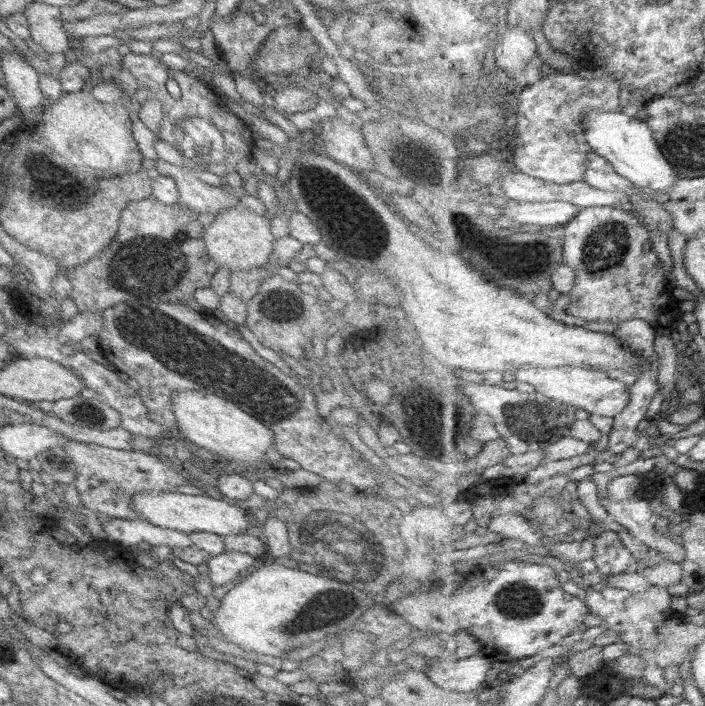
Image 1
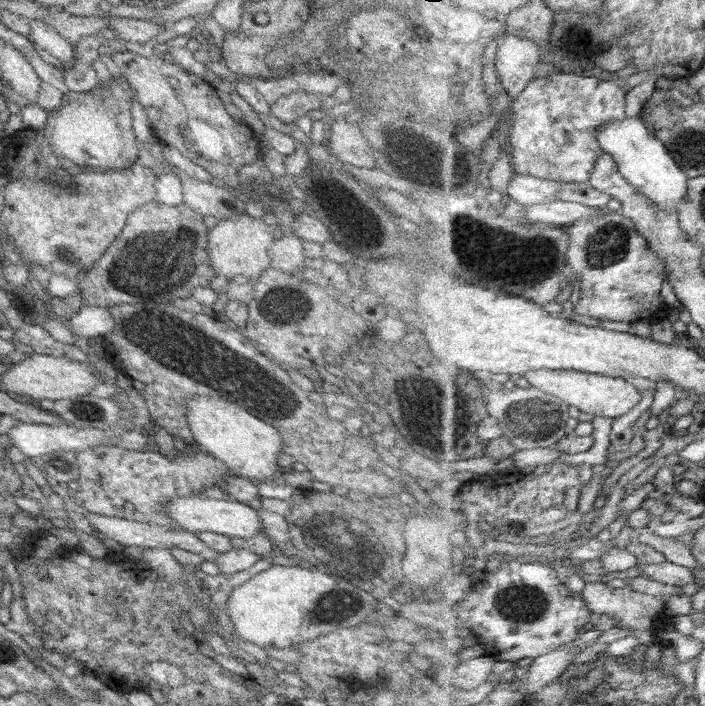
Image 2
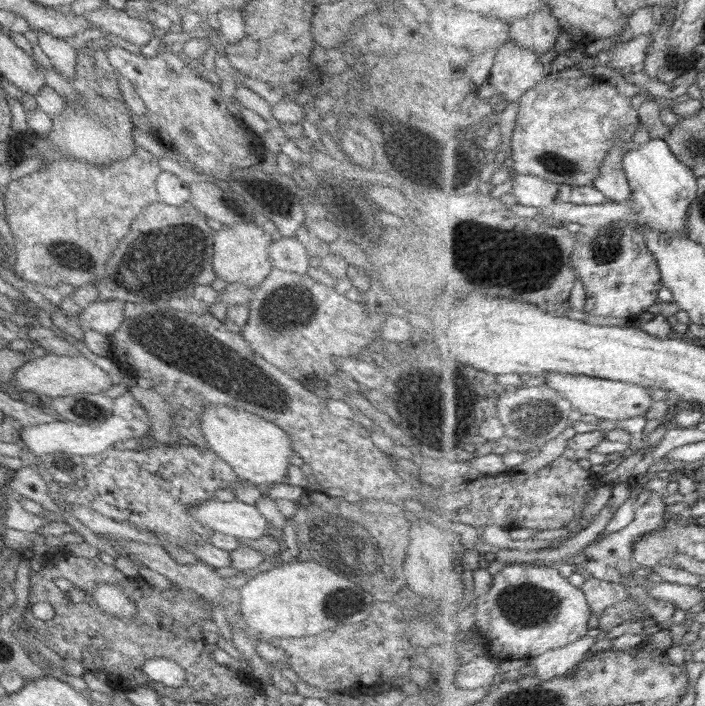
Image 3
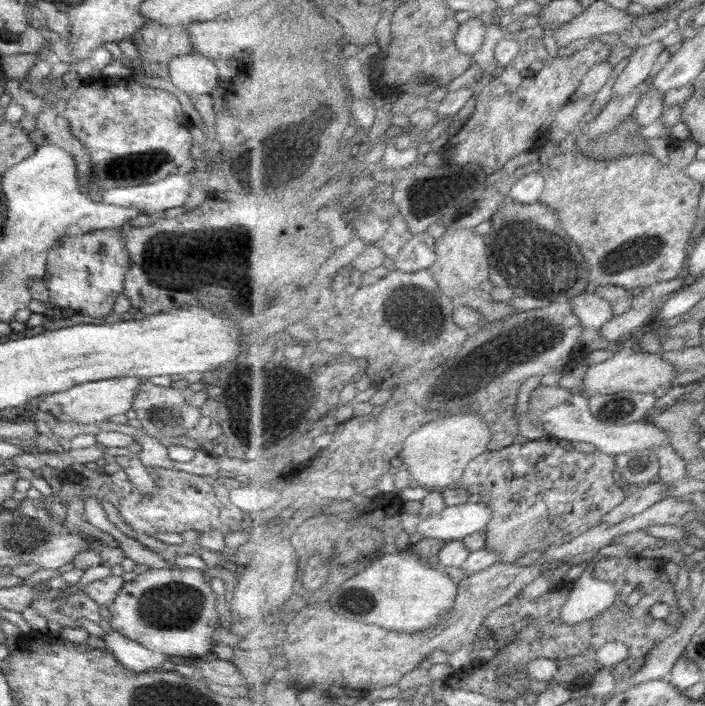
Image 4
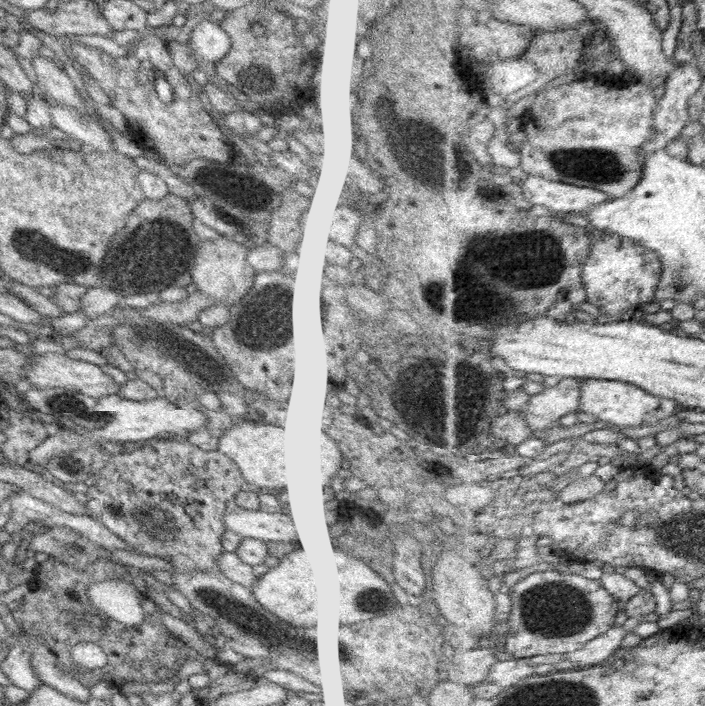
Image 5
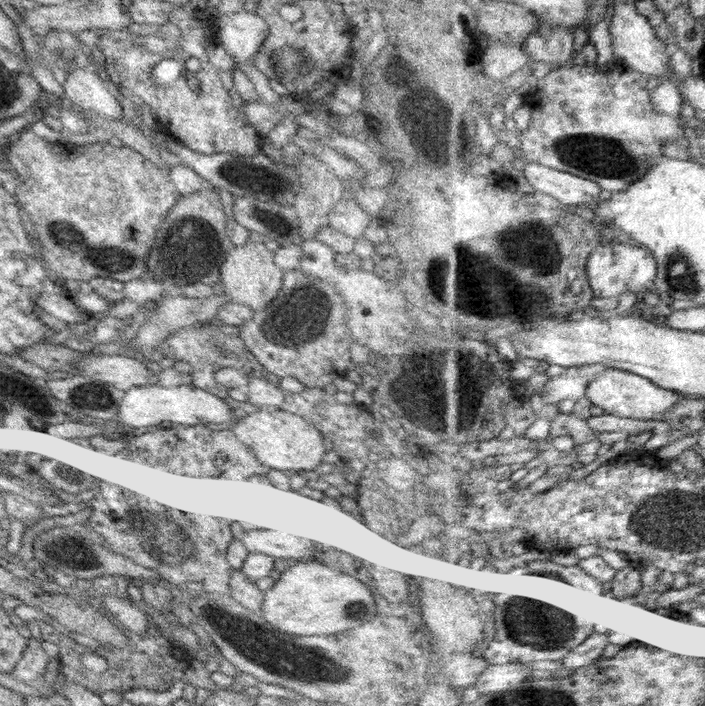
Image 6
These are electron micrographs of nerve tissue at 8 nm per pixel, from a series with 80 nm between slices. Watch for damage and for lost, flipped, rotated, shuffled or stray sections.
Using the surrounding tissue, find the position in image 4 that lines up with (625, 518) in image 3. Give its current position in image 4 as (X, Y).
(79, 518)

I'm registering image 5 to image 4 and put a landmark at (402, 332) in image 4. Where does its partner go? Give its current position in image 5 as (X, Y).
(277, 331)

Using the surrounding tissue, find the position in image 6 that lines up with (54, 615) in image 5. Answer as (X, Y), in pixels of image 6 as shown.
(58, 621)

